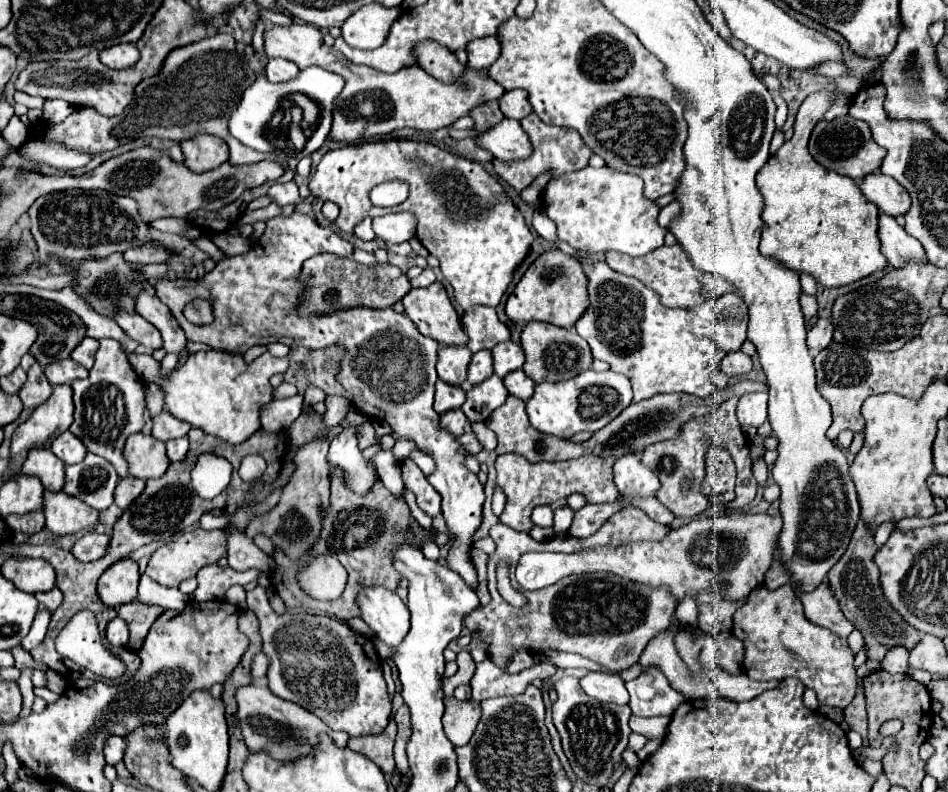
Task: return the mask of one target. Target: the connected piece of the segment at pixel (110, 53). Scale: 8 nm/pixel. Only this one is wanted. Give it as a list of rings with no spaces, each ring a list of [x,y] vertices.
[[[118,44],[116,48],[106,48],[104,52],[100,52],[102,64],[106,64],[112,70],[132,68],[138,62],[138,58],[140,58],[140,52],[136,44]]]

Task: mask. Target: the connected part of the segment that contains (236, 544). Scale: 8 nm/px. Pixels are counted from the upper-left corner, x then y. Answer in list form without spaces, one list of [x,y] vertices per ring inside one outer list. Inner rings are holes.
[[[228,532],[228,566],[238,572],[248,570],[248,568],[272,570],[274,562],[268,554],[256,548],[254,542],[246,538],[246,534]]]

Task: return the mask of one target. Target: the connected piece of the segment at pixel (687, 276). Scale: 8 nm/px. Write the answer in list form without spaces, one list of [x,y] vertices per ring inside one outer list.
[[[680,244],[672,246],[662,246],[656,252],[650,252],[648,256],[632,258],[622,252],[606,252],[606,264],[612,266],[616,272],[622,272],[626,276],[634,276],[642,280],[648,288],[660,294],[660,300],[668,308],[692,308],[698,306],[710,298],[724,296],[728,292],[736,292],[736,288],[724,280],[716,280],[712,274],[704,274],[696,270],[688,258],[688,254],[680,248]]]

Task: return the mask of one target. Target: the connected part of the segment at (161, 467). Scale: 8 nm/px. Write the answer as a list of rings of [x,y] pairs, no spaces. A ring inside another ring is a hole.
[[[142,432],[128,436],[124,444],[124,458],[128,462],[130,476],[142,480],[158,478],[170,466],[164,442],[156,440],[152,434]]]

